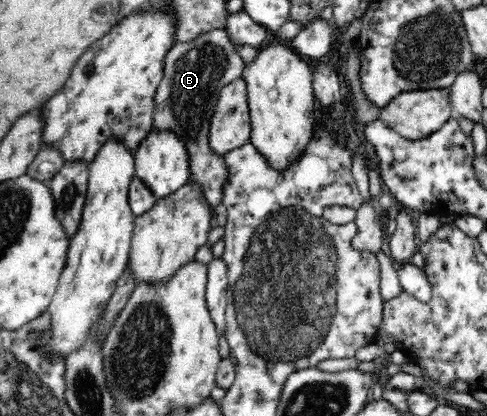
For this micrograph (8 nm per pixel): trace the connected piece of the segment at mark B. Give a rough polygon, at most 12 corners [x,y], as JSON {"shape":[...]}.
{"shape":[[222,28],[177,41],[153,127],[172,128],[212,206],[230,182],[208,145],[220,88],[243,59]]}

